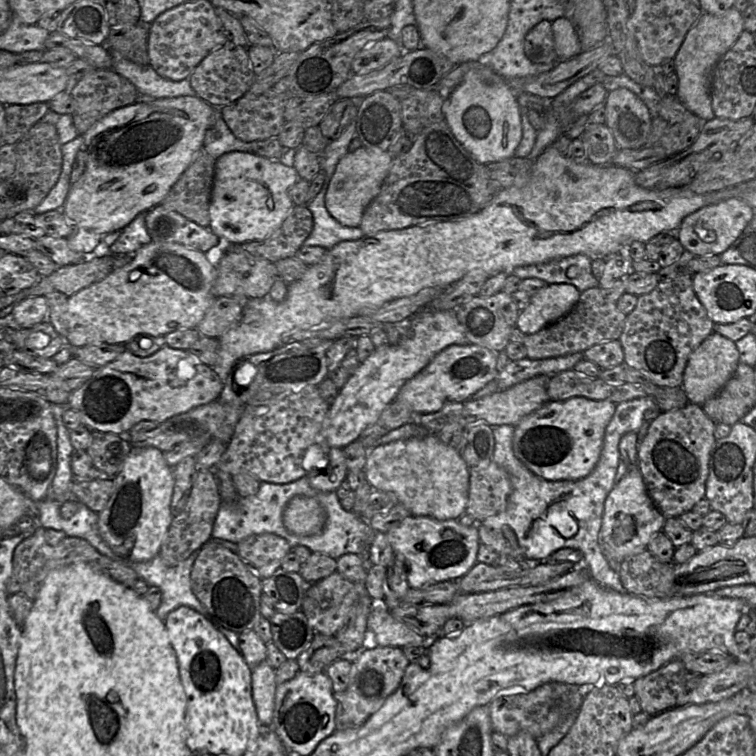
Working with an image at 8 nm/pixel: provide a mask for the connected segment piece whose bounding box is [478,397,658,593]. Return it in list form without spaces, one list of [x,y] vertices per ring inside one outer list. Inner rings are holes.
[[[639,397],[616,404],[615,413],[605,429],[603,446],[596,466],[589,475],[574,481],[550,482],[535,475],[514,453],[513,434],[516,426],[492,426],[495,437],[493,460],[509,474],[512,483],[512,492],[504,511],[488,517],[480,523],[478,527],[480,543],[488,546],[500,556],[511,557],[511,546],[504,535],[502,535],[503,528],[510,527],[515,533],[519,547],[528,562],[539,563],[547,561],[553,552],[561,548],[568,547],[577,549],[583,555],[583,563],[590,570],[590,578],[594,579],[603,588],[609,588],[619,593],[626,593],[627,591],[621,582],[620,574],[612,569],[600,548],[600,530],[602,526],[604,503],[609,492],[615,485],[615,476],[621,460],[619,442],[622,436],[628,432],[637,433],[645,422],[644,412],[648,409],[657,407],[657,404],[651,397]]]

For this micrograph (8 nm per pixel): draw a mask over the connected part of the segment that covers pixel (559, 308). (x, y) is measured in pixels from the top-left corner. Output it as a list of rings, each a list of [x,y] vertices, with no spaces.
[[[549,284],[530,298],[529,305],[519,313],[516,327],[526,335],[534,334],[564,317],[578,302],[580,291],[571,284]]]

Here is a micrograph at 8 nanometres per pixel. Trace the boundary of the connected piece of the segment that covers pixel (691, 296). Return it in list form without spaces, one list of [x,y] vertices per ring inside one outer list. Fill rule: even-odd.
[[[693,276],[662,278],[650,292],[638,296],[634,310],[626,316],[619,341],[624,351],[624,364],[644,373],[659,387],[682,386],[684,370],[691,353],[714,332],[714,322],[693,289]]]

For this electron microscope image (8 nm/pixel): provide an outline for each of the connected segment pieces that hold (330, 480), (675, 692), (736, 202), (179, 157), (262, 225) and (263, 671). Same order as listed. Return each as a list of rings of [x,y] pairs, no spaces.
[[[331,448],[329,450],[329,463],[327,467],[319,472],[308,475],[310,486],[321,492],[337,491],[340,484],[347,476],[347,466],[344,448]]]
[[[674,660],[634,681],[634,691],[642,712],[650,717],[678,706],[686,693],[685,674],[689,673],[679,660]]]
[[[729,198],[700,208],[686,216],[678,232],[678,240],[695,256],[720,255],[726,251],[749,225],[755,210],[744,200]]]
[[[198,96],[145,99],[113,110],[83,135],[87,161],[83,174],[70,186],[62,212],[74,224],[75,232],[67,239],[69,247],[89,259],[104,247],[103,239],[116,230],[122,230],[138,214],[161,204],[180,175],[203,148],[207,130],[213,126],[217,108]]]
[[[253,152],[223,154],[216,160],[208,227],[226,245],[265,239],[281,226],[293,208],[290,190],[298,179],[296,169],[279,160]]]
[[[267,661],[252,669],[252,696],[259,723],[272,725],[276,693],[275,670]]]

